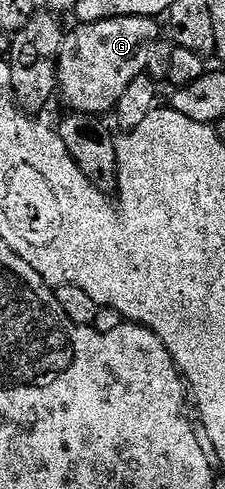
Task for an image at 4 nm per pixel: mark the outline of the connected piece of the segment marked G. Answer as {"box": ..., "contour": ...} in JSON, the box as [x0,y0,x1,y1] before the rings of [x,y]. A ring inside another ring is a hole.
{"box":[57,18,163,116],"contour":[[[108,18],[74,25],[74,30],[65,35],[57,61],[59,98],[69,105],[68,109],[94,116],[116,111],[119,96],[127,92],[127,84],[146,73],[150,45],[163,34],[157,24],[157,18]]]}

